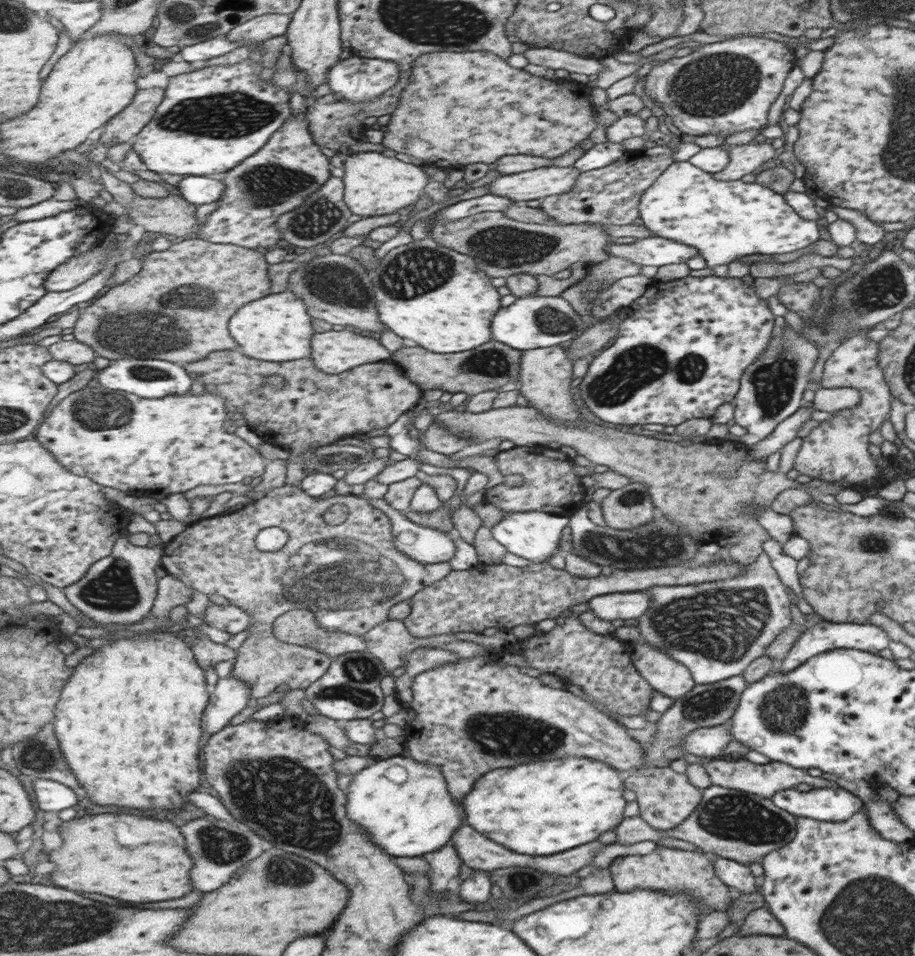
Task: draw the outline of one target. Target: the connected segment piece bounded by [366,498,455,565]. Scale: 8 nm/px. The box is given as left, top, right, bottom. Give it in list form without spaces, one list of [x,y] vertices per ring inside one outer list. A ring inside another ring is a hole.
[[[368,498],[366,501],[391,520],[393,547],[407,558],[421,565],[430,565],[448,561],[454,556],[455,547],[449,532],[409,521],[403,512],[391,508],[382,498]]]

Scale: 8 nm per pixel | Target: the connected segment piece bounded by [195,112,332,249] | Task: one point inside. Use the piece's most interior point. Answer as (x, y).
(292, 167)

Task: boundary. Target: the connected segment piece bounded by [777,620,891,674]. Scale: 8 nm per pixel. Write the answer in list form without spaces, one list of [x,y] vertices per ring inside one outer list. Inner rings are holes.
[[[815,621],[811,627],[807,627],[797,641],[793,642],[793,648],[789,649],[787,656],[781,659],[781,665],[777,668],[777,674],[787,674],[805,660],[819,653],[827,653],[833,649],[857,649],[871,654],[877,654],[878,650],[888,648],[889,638],[887,631],[881,627],[865,622],[862,623],[832,623],[827,621]]]

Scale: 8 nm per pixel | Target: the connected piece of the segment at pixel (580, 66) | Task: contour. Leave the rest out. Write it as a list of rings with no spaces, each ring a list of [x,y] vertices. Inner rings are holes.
[[[530,46],[522,55],[529,64],[539,64],[551,70],[566,70],[568,73],[575,74],[599,74],[601,72],[601,63],[599,60],[587,57],[581,57],[563,50],[555,50],[547,47]]]

